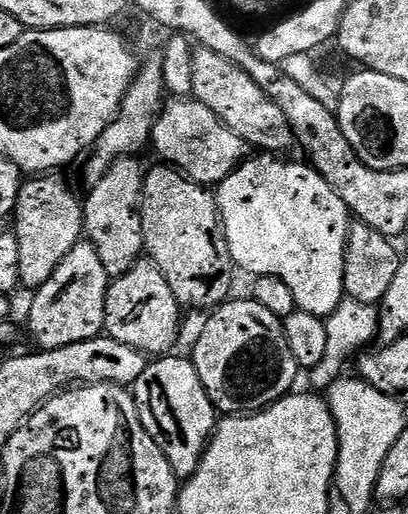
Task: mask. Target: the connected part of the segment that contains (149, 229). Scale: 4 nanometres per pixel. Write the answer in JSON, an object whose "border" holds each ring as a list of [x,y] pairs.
{"border":[[[159,164],[149,169],[144,176],[144,193],[140,200],[144,249],[147,257],[166,276],[170,292],[180,301],[181,307],[193,306],[196,310],[211,311],[221,302],[229,301],[232,290],[232,270],[234,263],[230,248],[226,244],[224,227],[220,225],[220,211],[216,209],[216,196],[211,189],[191,182],[179,170]]]}

